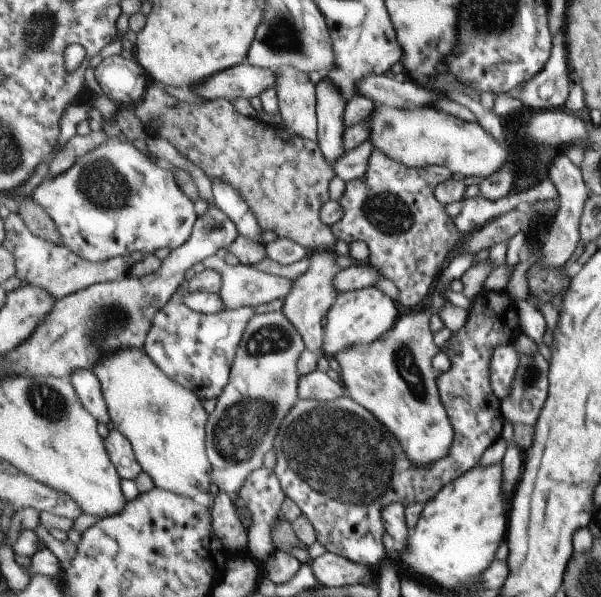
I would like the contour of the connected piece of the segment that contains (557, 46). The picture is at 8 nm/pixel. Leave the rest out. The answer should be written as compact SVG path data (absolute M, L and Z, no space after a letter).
M559 32L554 38L553 57L546 68L523 85L520 91L514 89L509 94L528 109L544 111L565 107L571 86L565 34Z

